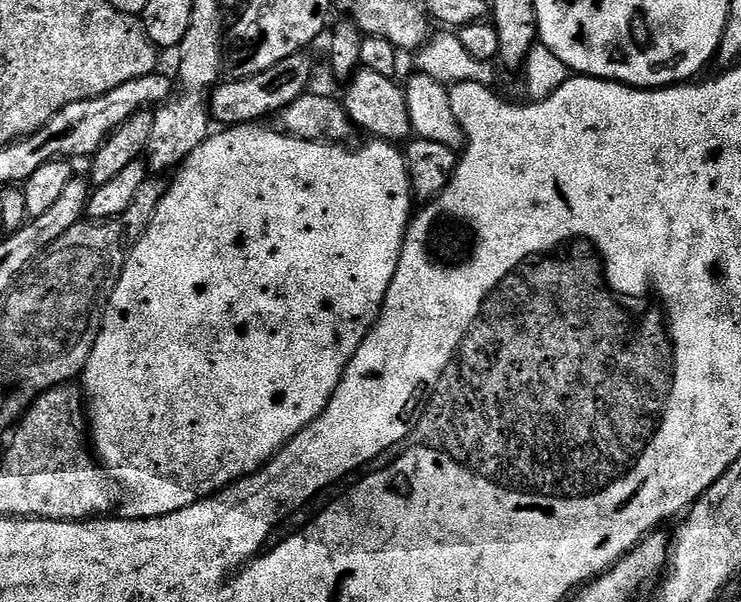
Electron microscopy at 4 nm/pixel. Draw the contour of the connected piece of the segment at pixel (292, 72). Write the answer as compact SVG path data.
M308 54L291 56L278 66L266 70L257 76L232 78L232 81L222 82L213 87L210 93L210 116L220 126L248 126L260 122L267 112L279 114L285 106L297 100L305 91L304 80L312 76L312 60Z

